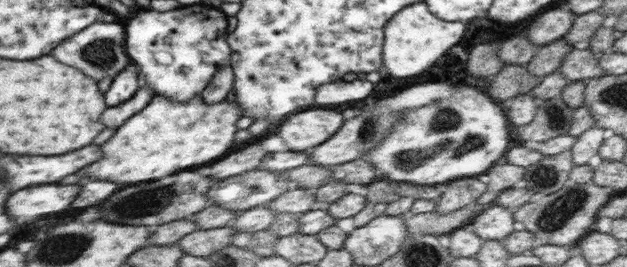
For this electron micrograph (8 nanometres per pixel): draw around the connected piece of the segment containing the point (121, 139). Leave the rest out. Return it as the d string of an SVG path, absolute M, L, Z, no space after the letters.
M202 95L189 102L174 103L166 97L155 96L148 107L128 119L118 133L104 143L104 159L94 167L86 167L86 177L100 177L102 181L116 183L142 183L168 177L172 173L188 171L196 165L210 164L226 156L234 145L238 121L244 111L237 101L206 105Z

